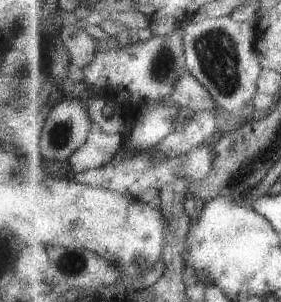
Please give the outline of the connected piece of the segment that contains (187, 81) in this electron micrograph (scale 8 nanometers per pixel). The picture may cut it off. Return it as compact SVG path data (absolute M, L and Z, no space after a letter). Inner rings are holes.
M192 73L178 81L175 91L164 103L166 106L192 108L196 112L220 107L210 90Z

